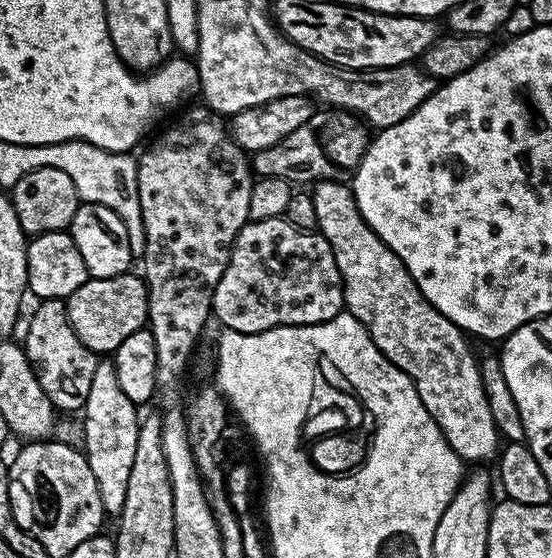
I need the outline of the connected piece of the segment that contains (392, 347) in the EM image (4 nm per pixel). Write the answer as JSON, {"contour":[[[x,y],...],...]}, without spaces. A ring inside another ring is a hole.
{"contour":[[[340,179],[335,181],[315,182],[314,188],[311,190],[310,194],[313,199],[315,214],[317,215],[316,228],[326,239],[326,243],[330,243],[330,251],[334,251],[334,263],[338,263],[338,271],[342,275],[342,283],[344,284],[344,304],[347,312],[352,313],[354,319],[358,319],[358,323],[362,323],[362,327],[366,327],[366,331],[370,335],[370,339],[374,339],[378,351],[382,351],[382,355],[386,355],[386,359],[390,359],[390,363],[394,363],[394,367],[401,369],[402,372],[412,380],[414,387],[418,391],[418,399],[422,399],[422,407],[426,407],[426,411],[430,411],[434,423],[438,423],[438,427],[444,432],[445,439],[450,443],[450,447],[454,452],[460,456],[460,460],[465,463],[471,463],[471,461],[488,461],[491,457],[493,460],[493,458],[497,456],[498,450],[501,448],[502,438],[499,431],[494,427],[494,419],[490,415],[490,403],[486,403],[486,393],[482,387],[482,375],[480,374],[480,361],[478,357],[472,354],[472,349],[468,346],[469,338],[466,336],[463,329],[459,329],[454,323],[450,323],[450,319],[446,319],[446,315],[439,313],[439,311],[424,298],[422,291],[414,283],[410,271],[406,271],[402,259],[398,259],[398,255],[394,255],[394,251],[390,251],[390,247],[386,247],[386,243],[382,243],[382,239],[378,239],[378,235],[374,235],[374,231],[366,223],[366,219],[362,219],[362,215],[358,211],[358,205],[354,203],[354,195],[352,194],[351,188],[349,188],[345,182],[343,185],[342,182],[343,180]]]}

